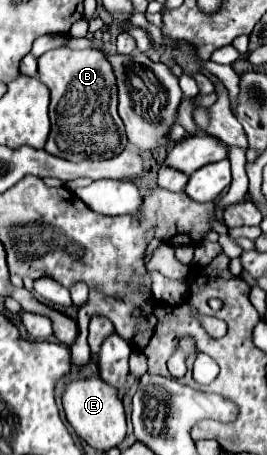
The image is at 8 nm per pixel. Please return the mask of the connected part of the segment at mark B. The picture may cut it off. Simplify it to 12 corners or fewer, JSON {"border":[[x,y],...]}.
{"border":[[51,49],[45,151],[79,163],[125,149],[101,51]]}

